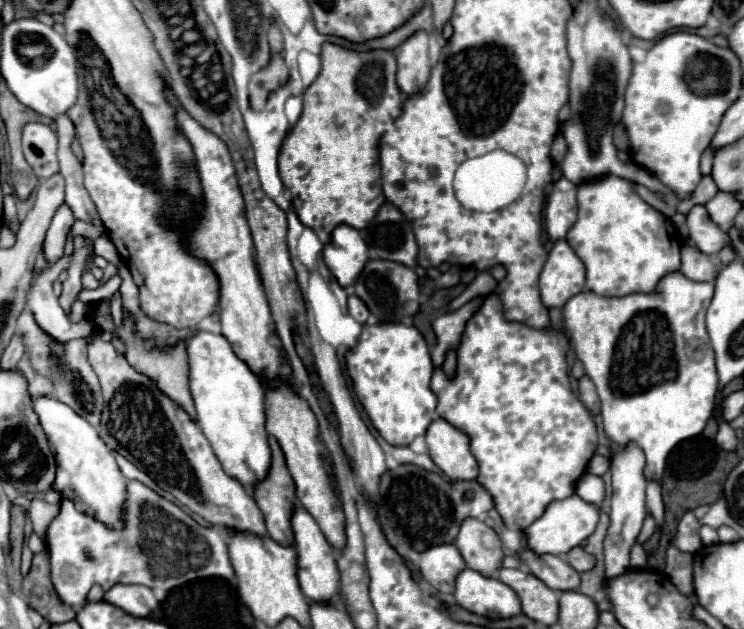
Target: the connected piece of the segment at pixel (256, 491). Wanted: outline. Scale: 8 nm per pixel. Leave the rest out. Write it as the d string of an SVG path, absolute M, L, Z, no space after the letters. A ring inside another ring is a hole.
M269 436L271 448L271 468L263 480L253 486L253 500L265 518L267 534L279 544L291 544L289 534L289 504L297 504L295 486L287 472L283 452L273 436Z

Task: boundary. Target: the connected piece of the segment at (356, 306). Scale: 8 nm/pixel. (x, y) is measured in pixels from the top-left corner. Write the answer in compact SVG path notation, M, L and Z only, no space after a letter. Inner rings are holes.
M351 294L351 296L349 296L349 314L351 314L351 316L357 320L357 322L365 324L371 312L369 312L369 308L365 306L365 302L363 302L359 296Z

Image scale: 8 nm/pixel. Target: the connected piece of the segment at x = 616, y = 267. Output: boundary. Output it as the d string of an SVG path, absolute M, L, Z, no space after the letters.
M617 176L579 186L577 222L565 240L585 264L585 288L599 296L651 294L663 276L681 270L681 236L671 220L643 202L629 180Z

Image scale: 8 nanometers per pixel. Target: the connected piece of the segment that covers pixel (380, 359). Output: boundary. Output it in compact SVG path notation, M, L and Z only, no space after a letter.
M385 322L363 326L359 342L347 350L345 366L355 396L377 432L393 446L409 446L415 436L425 434L435 418L437 396L429 388L433 374L432 347L415 326Z

